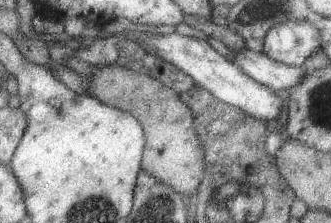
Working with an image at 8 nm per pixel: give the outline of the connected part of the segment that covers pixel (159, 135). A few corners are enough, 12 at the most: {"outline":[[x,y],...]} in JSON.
{"outline":[[90,67],[89,94],[133,114],[142,169],[185,198],[208,170],[192,109],[147,74]]}

